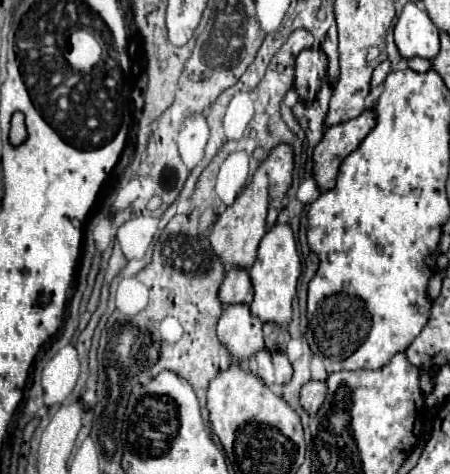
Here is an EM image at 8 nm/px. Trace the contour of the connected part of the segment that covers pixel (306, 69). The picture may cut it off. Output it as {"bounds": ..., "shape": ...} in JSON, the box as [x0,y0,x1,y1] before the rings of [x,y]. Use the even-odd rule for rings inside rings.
{"bounds":[295,48,327,102],"shape":[[[321,48],[301,50],[295,62],[295,90],[303,102],[315,100],[327,74],[327,54]]]}

